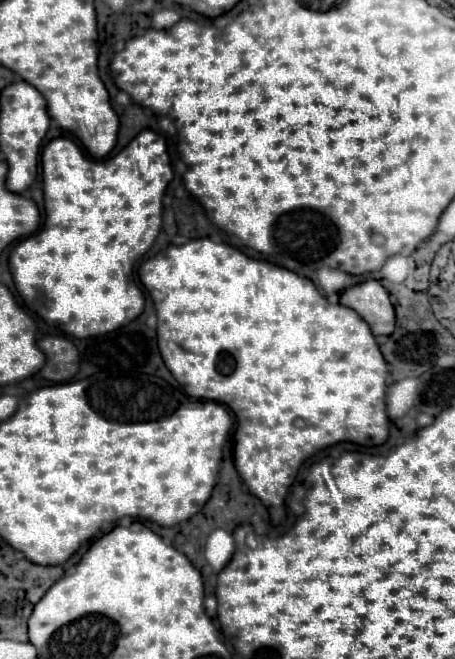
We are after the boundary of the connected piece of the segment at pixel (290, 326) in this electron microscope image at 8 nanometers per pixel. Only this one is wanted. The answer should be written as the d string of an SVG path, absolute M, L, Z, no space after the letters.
M210 238L191 239L180 246L170 246L165 252L159 252L139 266L139 280L149 290L155 310L157 310L157 346L161 358L173 378L185 388L191 398L199 400L217 400L229 406L237 416L235 430L235 468L243 482L249 486L251 494L255 494L265 506L281 506L287 494L287 488L293 484L297 470L305 458L327 448L337 442L355 442L359 446L379 446L389 436L389 420L385 416L385 388L387 388L387 362L383 364L383 356L379 346L369 330L369 326L351 310L341 304L329 304L309 278L303 278L287 268L281 268L271 262L261 262L247 258L239 250L227 246L223 242L214 242Z

